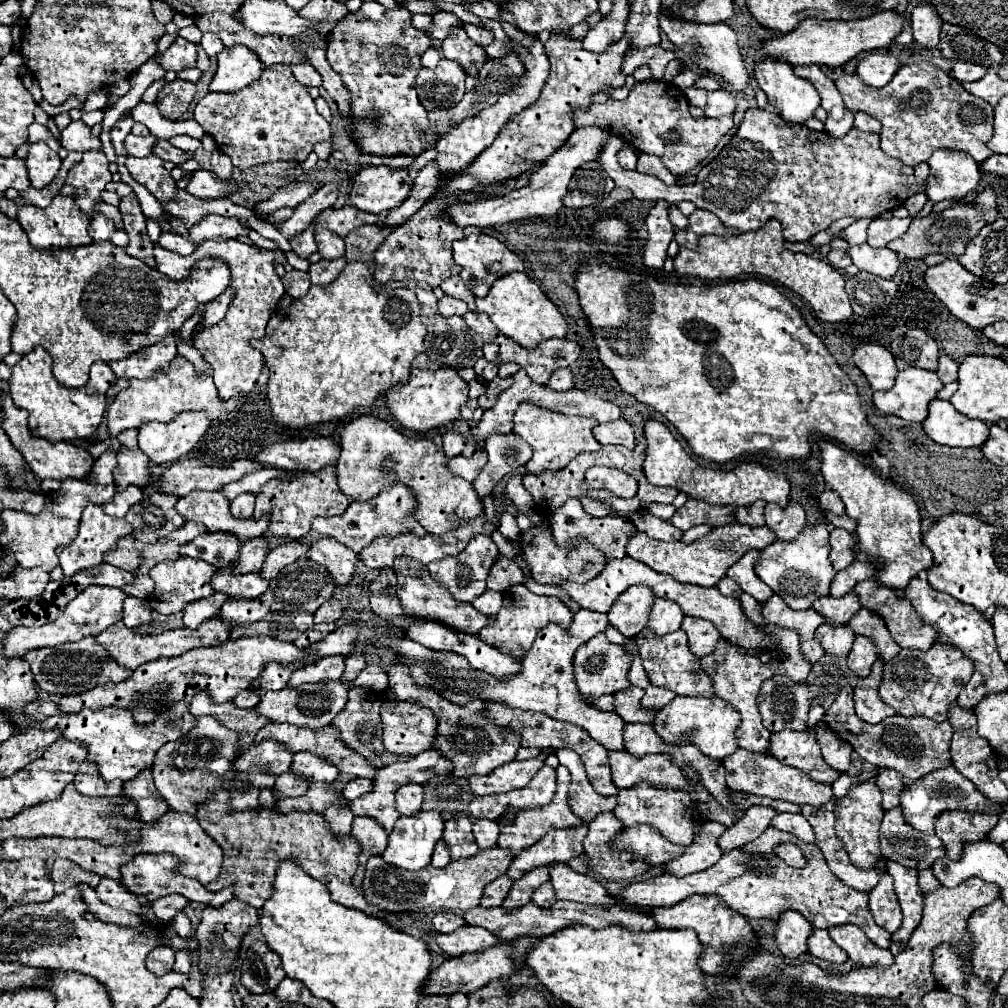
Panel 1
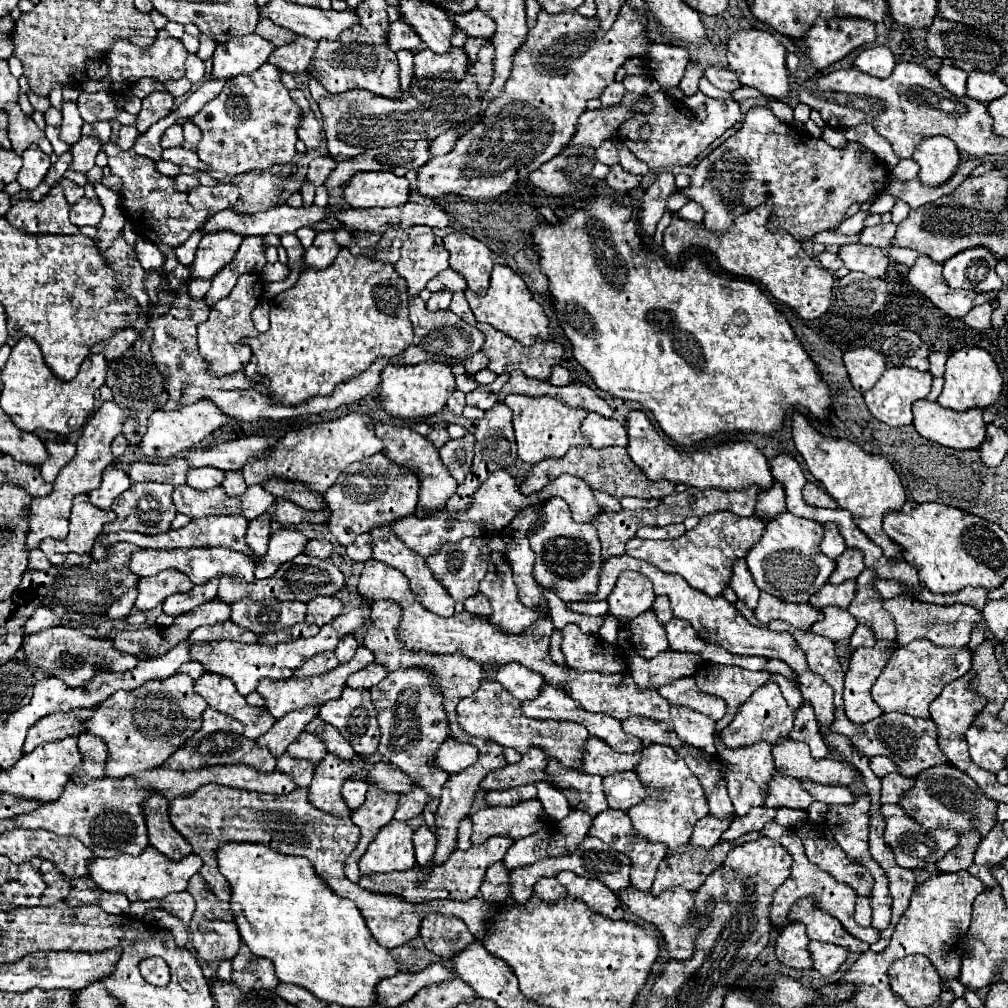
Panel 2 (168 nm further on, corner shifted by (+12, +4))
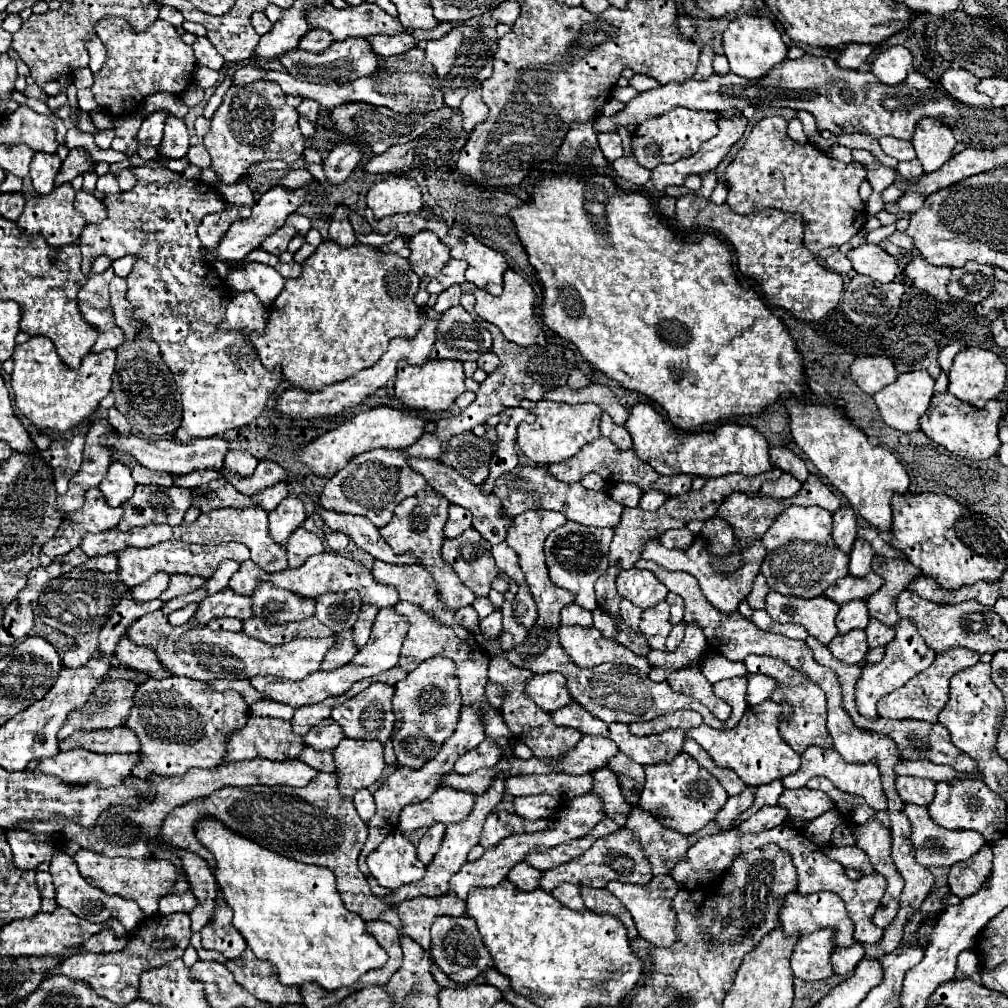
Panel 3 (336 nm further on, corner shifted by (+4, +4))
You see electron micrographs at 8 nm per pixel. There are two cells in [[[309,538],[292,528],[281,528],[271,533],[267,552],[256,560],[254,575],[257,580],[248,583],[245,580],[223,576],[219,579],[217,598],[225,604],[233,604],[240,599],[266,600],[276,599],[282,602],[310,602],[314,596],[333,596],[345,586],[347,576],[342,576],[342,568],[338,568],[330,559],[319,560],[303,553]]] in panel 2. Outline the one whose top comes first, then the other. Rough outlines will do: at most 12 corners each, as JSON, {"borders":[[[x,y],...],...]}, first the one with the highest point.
{"borders":[[[292,528],[271,533],[256,560],[257,579],[303,553],[309,538]],[[305,555],[273,576],[223,576],[217,598],[310,602],[345,586],[330,559]]]}

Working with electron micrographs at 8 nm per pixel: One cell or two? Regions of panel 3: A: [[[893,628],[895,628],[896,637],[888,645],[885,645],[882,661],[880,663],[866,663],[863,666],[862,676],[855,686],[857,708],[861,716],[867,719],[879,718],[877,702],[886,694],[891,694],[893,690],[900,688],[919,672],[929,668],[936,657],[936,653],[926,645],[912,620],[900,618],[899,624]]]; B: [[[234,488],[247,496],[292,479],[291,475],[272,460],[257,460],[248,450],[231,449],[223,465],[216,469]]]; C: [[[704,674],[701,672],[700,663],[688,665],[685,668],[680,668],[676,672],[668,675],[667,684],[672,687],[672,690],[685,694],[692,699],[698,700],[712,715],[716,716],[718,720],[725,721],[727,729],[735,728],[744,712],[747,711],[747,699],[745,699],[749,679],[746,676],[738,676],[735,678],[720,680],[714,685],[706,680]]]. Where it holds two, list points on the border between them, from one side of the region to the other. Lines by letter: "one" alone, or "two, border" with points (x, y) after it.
A: one
B: two, border (258, 461), (251, 474), (245, 476), (229, 471), (223, 464)
C: two, border (713, 685), (712, 690), (730, 708), (726, 721)

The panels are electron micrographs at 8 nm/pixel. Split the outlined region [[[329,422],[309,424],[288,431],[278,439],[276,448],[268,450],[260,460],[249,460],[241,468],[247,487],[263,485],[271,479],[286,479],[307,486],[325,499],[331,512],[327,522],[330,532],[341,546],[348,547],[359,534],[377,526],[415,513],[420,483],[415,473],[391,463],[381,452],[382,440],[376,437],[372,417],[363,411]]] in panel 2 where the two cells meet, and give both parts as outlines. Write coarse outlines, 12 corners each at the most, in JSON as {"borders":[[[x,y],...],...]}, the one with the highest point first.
{"borders":[[[372,417],[305,424],[241,468],[246,486],[304,484],[324,498],[384,448]],[[377,452],[324,497],[341,546],[413,515],[415,473]]]}

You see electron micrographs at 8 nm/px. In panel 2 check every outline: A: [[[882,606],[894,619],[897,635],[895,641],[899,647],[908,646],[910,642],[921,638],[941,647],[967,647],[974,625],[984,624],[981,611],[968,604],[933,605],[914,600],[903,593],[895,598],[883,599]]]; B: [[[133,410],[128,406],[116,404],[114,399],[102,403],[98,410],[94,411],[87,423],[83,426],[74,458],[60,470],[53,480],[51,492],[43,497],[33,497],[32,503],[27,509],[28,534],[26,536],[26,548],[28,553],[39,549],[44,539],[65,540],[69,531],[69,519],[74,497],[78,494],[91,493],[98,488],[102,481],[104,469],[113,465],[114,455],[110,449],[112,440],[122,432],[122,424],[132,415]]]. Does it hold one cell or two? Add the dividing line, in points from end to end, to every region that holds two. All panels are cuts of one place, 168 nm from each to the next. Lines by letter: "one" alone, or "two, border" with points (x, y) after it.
A: one
B: one

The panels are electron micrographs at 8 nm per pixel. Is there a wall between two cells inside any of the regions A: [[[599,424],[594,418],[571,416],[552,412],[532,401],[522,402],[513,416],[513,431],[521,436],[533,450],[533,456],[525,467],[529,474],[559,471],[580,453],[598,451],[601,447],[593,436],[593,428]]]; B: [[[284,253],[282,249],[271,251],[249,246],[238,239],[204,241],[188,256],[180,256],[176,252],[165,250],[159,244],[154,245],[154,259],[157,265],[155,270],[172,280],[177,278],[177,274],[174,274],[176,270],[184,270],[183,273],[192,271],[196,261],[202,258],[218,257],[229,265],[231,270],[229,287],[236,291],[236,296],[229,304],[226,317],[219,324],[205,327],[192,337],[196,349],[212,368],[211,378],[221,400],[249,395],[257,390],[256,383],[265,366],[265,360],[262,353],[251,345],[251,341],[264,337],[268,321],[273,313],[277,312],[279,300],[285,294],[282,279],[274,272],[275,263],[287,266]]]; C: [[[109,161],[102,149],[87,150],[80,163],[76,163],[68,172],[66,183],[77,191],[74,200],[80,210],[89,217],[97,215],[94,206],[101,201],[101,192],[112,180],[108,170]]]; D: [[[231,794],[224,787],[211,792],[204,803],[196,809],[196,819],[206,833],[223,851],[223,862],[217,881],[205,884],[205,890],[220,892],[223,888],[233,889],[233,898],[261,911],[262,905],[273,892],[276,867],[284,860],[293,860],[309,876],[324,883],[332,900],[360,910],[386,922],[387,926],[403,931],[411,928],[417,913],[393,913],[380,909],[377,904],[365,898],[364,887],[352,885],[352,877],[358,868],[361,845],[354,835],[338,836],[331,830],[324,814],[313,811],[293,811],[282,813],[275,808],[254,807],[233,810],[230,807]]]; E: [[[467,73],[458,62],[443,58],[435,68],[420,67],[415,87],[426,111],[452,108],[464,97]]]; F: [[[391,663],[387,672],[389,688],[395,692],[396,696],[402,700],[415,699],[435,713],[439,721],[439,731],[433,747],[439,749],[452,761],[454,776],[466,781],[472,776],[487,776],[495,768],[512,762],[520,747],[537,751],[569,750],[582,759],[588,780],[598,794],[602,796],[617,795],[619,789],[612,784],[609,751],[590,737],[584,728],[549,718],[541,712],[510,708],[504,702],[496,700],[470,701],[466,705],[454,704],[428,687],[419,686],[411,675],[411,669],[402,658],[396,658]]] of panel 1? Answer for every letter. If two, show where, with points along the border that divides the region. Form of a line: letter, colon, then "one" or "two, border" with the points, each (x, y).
A: one
B: one
C: one
D: one
E: one
F: two, border (484, 702), (481, 714), (498, 727), (508, 728), (513, 731), (519, 737), (520, 746)

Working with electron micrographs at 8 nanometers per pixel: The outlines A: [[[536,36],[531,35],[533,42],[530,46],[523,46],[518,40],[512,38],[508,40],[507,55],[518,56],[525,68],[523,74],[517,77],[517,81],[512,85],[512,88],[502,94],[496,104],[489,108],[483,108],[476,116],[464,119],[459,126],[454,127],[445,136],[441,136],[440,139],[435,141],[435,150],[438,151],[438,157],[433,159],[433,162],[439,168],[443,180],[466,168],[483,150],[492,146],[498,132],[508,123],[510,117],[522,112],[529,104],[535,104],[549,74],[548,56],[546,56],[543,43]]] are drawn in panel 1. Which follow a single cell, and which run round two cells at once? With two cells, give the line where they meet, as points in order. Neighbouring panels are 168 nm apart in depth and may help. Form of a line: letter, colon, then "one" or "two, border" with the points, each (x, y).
A: one

